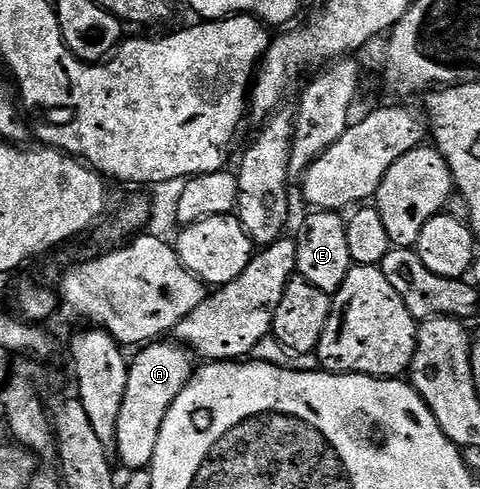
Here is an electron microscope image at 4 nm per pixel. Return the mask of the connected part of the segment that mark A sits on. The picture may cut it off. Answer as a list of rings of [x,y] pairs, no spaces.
[[[152,342],[141,347],[137,351],[140,353],[136,357],[133,355],[128,365],[126,398],[122,398],[116,443],[116,450],[128,470],[147,469],[151,465],[162,422],[166,422],[174,398],[182,394],[194,371],[194,356],[189,349],[174,342],[164,343],[168,342]]]

